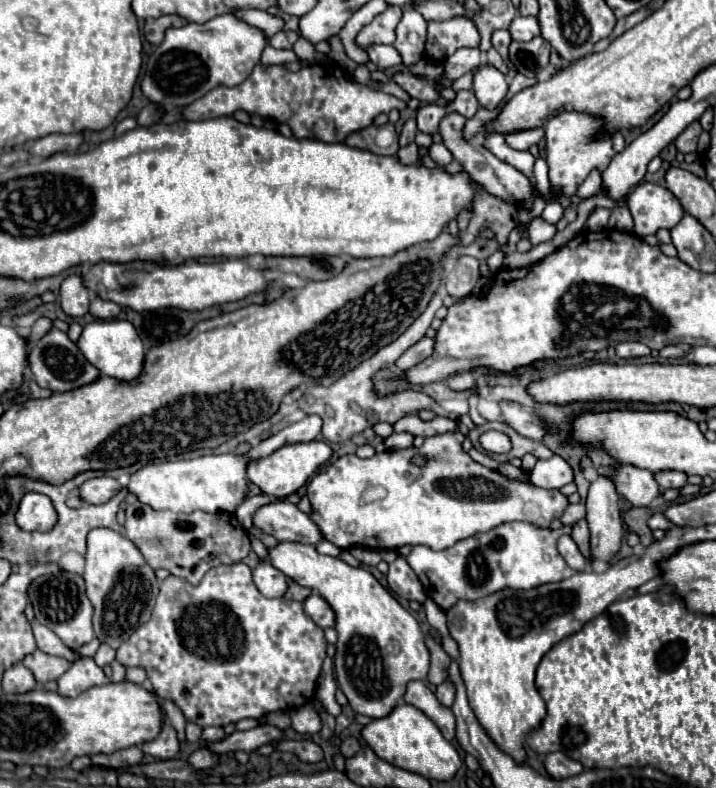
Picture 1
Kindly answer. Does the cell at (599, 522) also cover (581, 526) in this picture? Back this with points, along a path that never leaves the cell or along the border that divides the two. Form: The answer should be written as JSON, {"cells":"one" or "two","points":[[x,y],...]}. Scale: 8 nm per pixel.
{"cells":"two","points":[[585,518],[587,519],[589,525],[590,545],[594,561]]}

